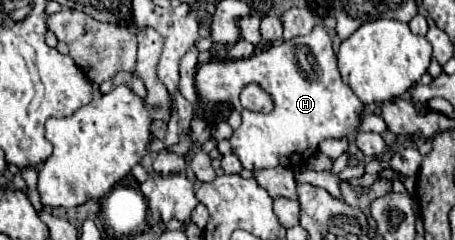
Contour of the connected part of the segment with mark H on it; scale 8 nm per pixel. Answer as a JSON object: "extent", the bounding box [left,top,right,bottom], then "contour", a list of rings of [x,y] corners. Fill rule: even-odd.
{"extent":[195,24,365,170],"contour":[[[317,24],[311,34],[307,36],[297,36],[291,40],[281,42],[279,46],[271,46],[267,50],[259,50],[251,54],[249,58],[241,60],[227,60],[227,62],[205,62],[197,66],[195,74],[195,86],[199,98],[207,102],[229,102],[243,118],[241,126],[233,132],[231,136],[231,146],[233,152],[239,156],[243,168],[247,170],[263,170],[263,168],[273,168],[273,166],[287,166],[287,168],[297,168],[307,164],[307,160],[317,154],[319,144],[327,138],[347,138],[353,132],[357,132],[361,116],[365,112],[365,104],[351,92],[349,86],[343,84],[339,70],[337,70],[337,60],[335,52],[331,48],[331,38],[325,30],[325,26]],[[249,82],[261,84],[275,100],[275,108],[269,114],[257,114],[251,110],[245,110],[239,104],[239,92],[243,86]]]}

